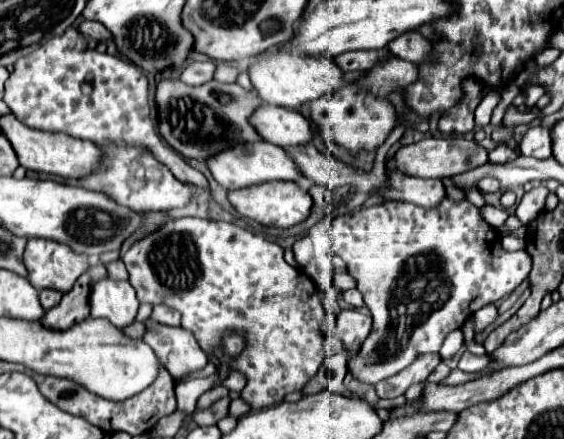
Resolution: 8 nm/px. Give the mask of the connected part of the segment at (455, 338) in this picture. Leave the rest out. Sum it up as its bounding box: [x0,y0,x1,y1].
[439,329,463,359]

